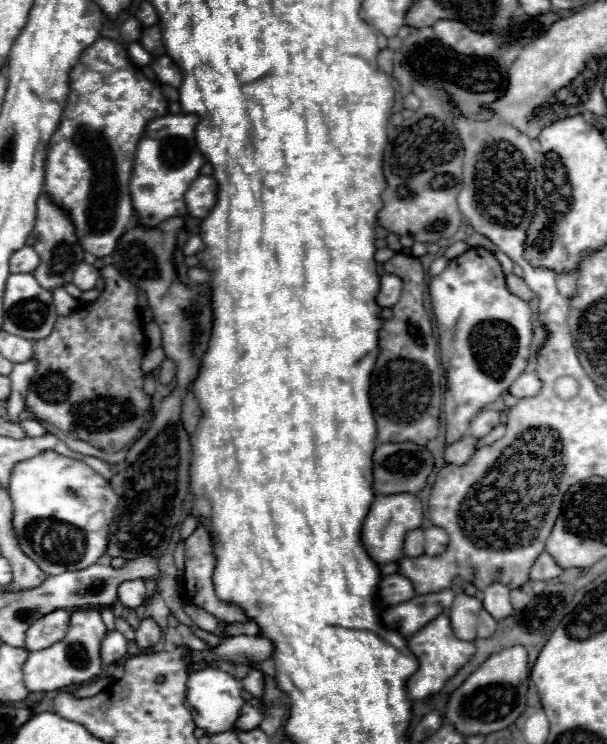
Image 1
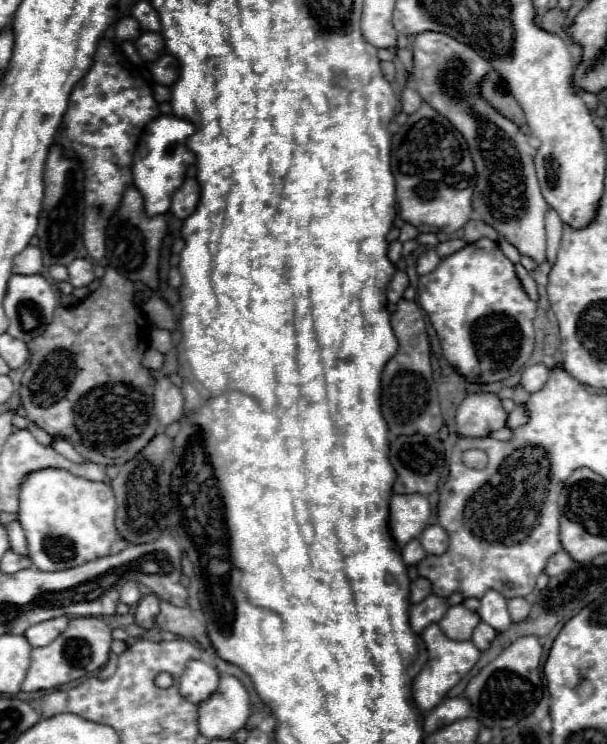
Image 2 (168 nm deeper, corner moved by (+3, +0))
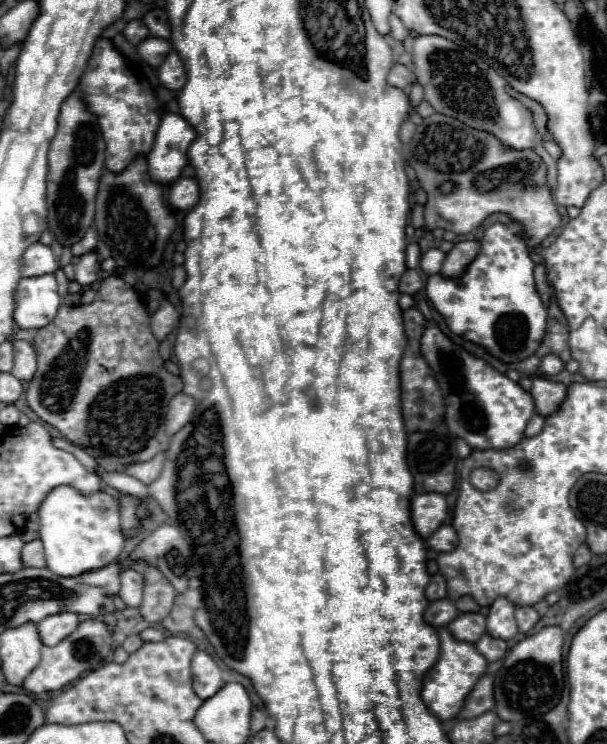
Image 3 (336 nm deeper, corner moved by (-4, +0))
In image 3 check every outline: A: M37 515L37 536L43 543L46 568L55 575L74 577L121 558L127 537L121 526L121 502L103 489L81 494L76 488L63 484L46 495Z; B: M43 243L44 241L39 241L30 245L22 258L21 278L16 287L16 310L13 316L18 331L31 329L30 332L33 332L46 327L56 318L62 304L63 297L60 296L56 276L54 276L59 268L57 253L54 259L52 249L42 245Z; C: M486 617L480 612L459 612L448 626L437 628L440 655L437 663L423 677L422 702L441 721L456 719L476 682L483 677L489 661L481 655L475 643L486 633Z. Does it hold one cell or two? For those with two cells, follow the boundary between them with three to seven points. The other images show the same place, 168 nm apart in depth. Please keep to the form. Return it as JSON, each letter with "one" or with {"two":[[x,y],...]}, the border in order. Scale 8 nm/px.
{"A":"one","B":{"two":[[53,274],[47,273],[21,277]]},"C":{"two":[[447,626],[449,632],[455,638],[474,644]]}}

